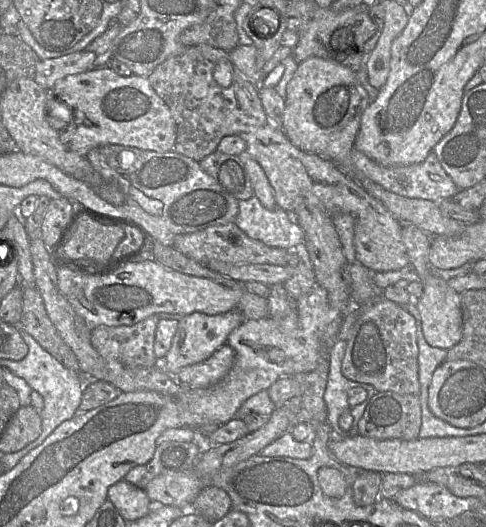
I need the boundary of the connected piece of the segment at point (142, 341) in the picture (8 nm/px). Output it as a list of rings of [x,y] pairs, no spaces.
[[[153,315],[131,326],[100,325],[91,331],[91,344],[105,359],[115,359],[129,367],[153,367],[154,341],[159,316]]]

